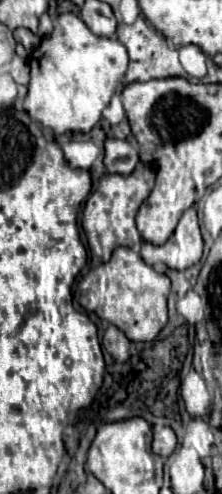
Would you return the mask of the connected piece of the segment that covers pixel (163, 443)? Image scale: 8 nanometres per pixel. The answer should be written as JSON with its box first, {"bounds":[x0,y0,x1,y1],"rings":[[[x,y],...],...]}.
{"bounds":[151,427,177,457],"rings":[[[163,427],[161,431],[155,433],[153,443],[151,443],[151,449],[153,449],[157,455],[161,455],[161,457],[169,457],[169,455],[173,453],[175,445],[177,445],[177,437],[175,437],[173,429],[171,429],[171,427]]]}

